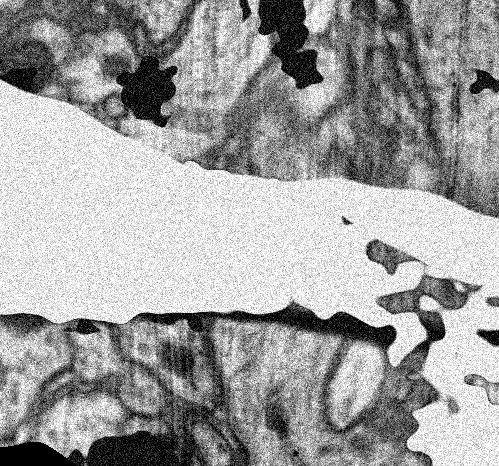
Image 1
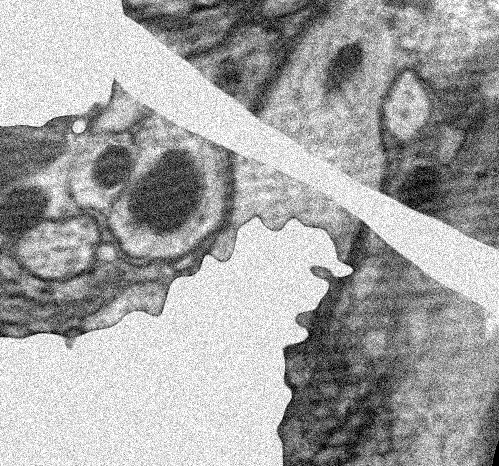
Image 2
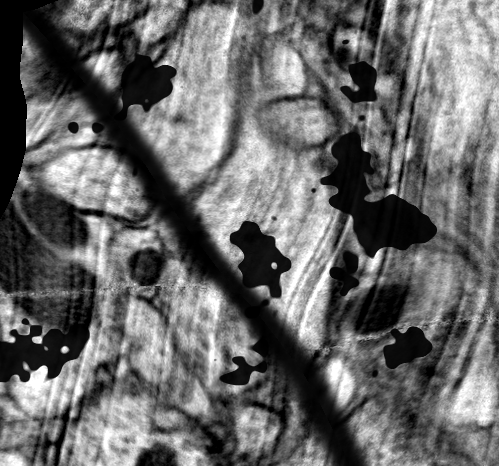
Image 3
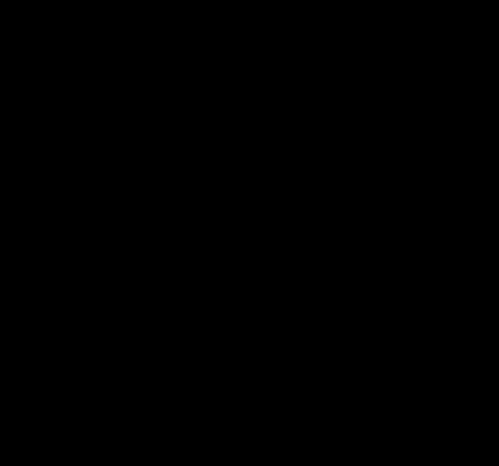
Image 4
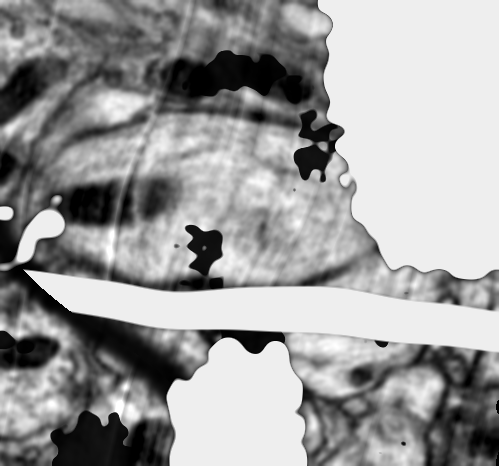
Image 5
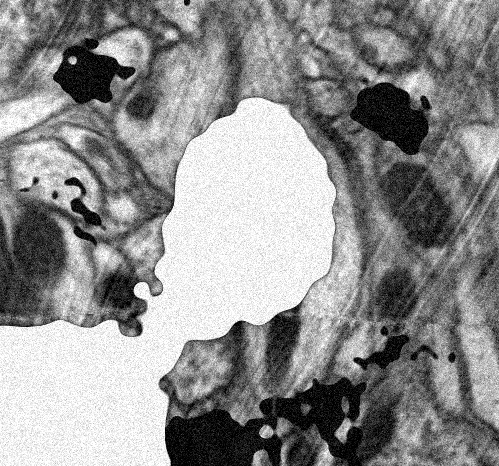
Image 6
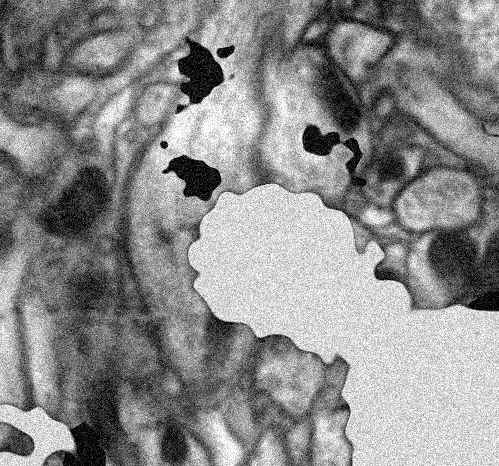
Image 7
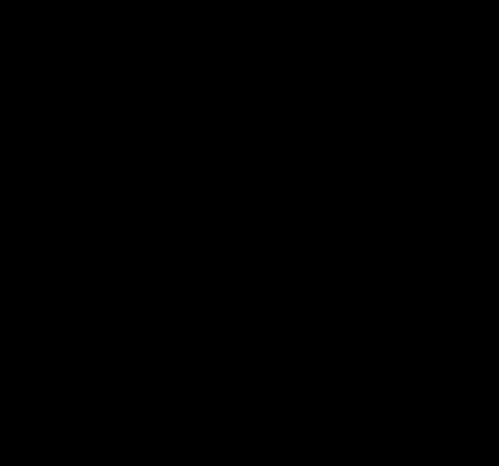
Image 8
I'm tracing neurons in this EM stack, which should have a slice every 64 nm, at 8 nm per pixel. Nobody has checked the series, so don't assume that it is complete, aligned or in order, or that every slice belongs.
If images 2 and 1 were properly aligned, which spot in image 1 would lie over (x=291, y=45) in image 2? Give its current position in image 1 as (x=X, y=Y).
(x=226, y=404)

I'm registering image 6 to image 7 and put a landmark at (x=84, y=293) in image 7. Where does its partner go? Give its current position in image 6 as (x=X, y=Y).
(x=399, y=303)

